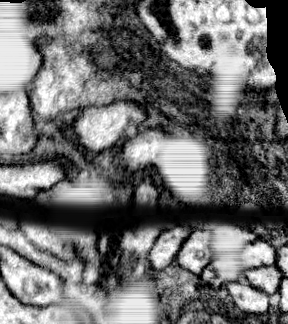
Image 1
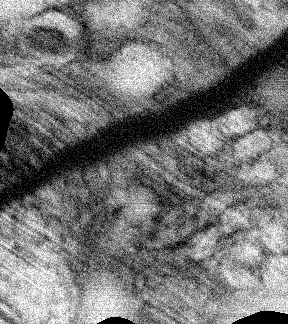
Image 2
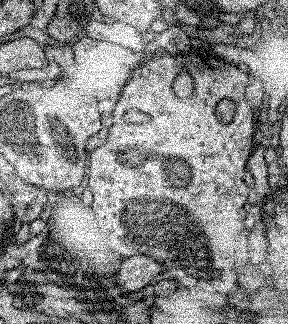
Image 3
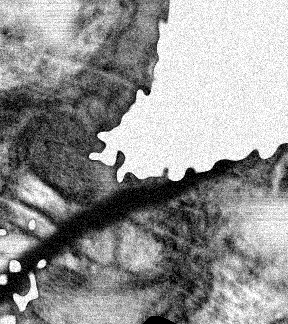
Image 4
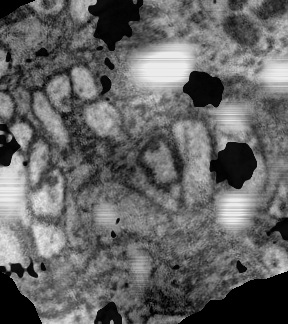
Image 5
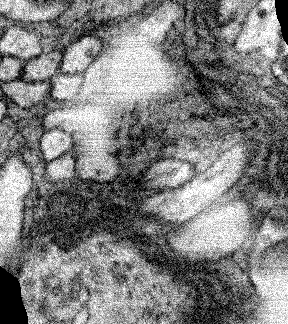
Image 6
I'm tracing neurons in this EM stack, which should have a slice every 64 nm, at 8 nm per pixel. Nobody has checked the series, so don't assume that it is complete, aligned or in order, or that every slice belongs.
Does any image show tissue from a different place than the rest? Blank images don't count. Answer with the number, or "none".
3

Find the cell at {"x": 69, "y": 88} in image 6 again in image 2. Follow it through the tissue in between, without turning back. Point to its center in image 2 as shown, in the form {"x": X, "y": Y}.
{"x": 235, "y": 218}

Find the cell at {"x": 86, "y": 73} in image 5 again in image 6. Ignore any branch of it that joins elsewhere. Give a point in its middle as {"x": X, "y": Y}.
{"x": 63, "y": 167}

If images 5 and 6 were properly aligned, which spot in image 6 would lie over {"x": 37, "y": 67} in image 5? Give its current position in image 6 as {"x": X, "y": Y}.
{"x": 17, "y": 146}

